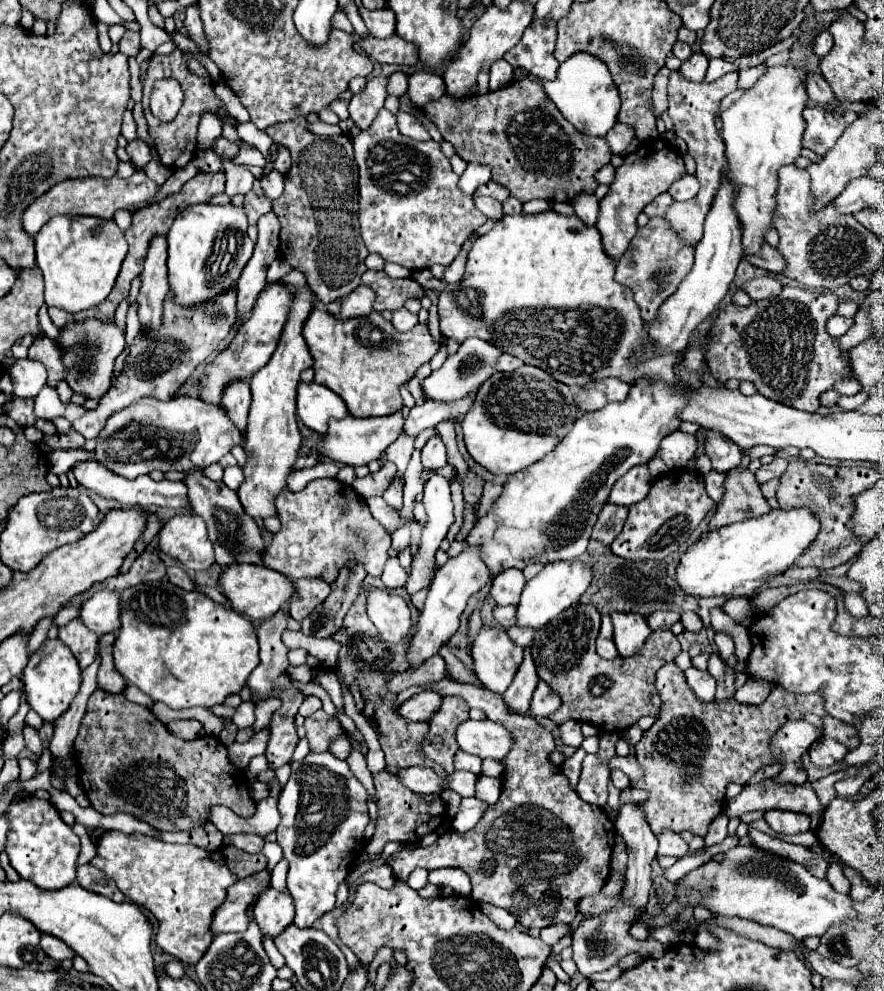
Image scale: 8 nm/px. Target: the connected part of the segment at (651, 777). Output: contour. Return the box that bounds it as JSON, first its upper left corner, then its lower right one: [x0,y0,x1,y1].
[630,663,826,837]

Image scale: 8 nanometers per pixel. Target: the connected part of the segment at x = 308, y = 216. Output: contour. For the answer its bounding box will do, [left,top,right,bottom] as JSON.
[266,117,368,303]

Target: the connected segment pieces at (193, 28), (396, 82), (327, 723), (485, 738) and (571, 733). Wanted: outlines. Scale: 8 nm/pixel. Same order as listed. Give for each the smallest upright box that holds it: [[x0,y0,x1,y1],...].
[[184,3,208,53],[388,73,406,97],[304,709,346,751],[456,721,512,759],[560,721,584,747]]

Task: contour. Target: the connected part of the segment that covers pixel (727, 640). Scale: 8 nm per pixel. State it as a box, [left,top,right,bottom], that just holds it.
[714,633,734,659]

